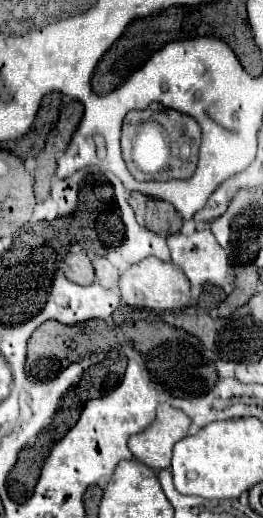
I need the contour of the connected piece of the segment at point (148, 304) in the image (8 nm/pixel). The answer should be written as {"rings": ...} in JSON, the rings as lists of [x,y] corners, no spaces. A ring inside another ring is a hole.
{"rings":[[[147,257],[121,275],[121,297],[131,307],[153,311],[177,311],[191,305],[191,285],[187,275],[177,265],[163,263],[155,257]]]}

